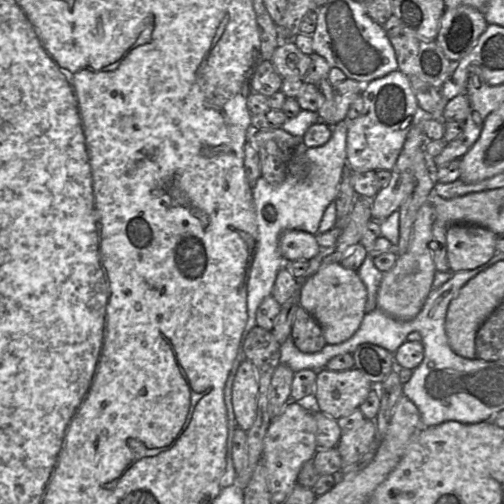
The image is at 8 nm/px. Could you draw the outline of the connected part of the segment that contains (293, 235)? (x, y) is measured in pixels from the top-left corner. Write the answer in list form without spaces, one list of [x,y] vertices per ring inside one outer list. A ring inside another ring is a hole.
[[[299,230],[284,231],[279,246],[285,261],[310,260],[321,250],[315,235]]]

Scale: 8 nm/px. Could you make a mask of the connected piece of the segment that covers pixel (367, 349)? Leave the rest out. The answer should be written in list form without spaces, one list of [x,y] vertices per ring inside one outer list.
[[[364,343],[352,354],[354,367],[361,371],[373,385],[378,385],[390,373],[394,354],[378,345]]]

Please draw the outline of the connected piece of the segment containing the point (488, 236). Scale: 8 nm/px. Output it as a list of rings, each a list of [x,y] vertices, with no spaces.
[[[454,224],[446,229],[446,250],[450,272],[473,270],[496,253],[494,232],[475,225]]]

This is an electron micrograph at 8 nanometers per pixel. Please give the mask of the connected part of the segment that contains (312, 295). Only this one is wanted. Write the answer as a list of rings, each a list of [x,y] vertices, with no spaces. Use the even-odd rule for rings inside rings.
[[[340,263],[321,267],[301,288],[301,307],[319,323],[326,344],[330,345],[345,342],[358,330],[366,314],[366,301],[367,290],[358,273],[344,268]]]

